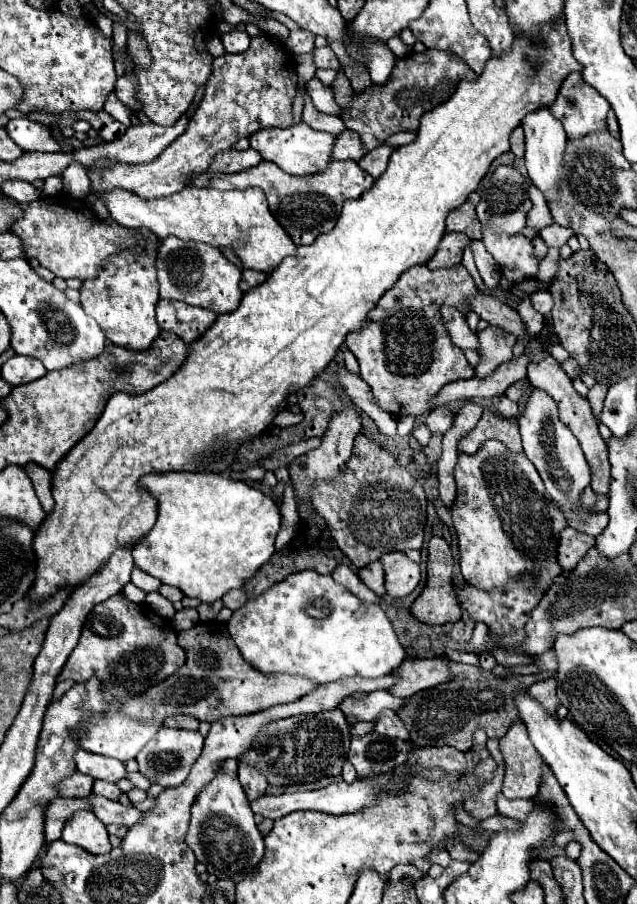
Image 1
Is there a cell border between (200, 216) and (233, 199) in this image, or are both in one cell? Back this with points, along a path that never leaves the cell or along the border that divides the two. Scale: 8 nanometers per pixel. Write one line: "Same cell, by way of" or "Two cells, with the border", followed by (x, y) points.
Same cell, by way of (221, 213)

